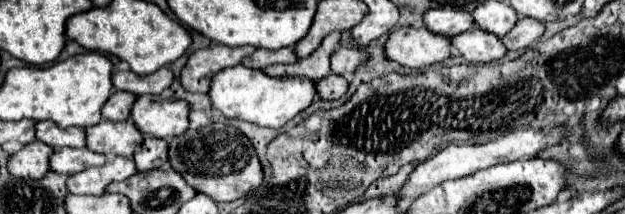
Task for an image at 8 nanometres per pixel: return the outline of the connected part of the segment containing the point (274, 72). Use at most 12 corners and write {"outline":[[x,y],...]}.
{"outline":[[332,32],[308,58],[266,66],[268,76],[304,76],[318,82],[330,74],[340,34]]}

